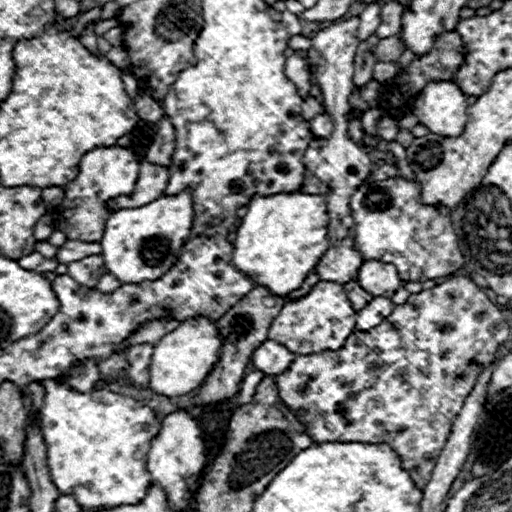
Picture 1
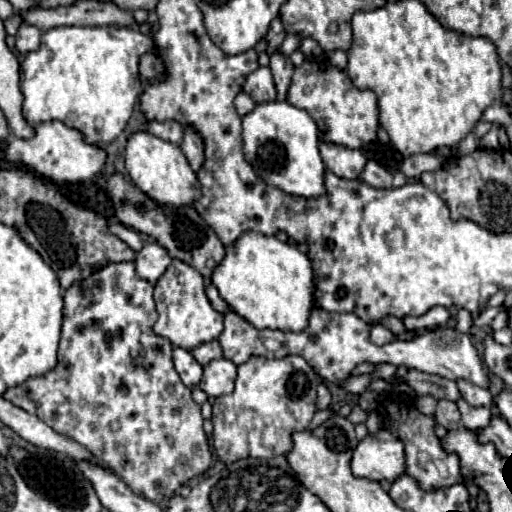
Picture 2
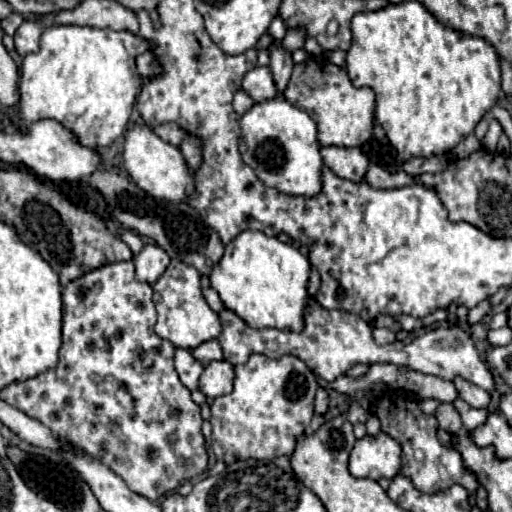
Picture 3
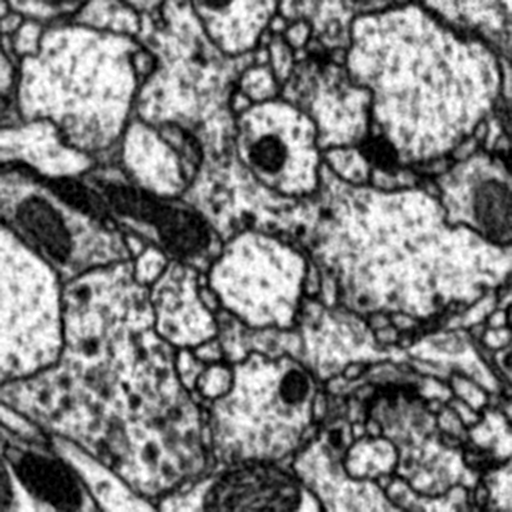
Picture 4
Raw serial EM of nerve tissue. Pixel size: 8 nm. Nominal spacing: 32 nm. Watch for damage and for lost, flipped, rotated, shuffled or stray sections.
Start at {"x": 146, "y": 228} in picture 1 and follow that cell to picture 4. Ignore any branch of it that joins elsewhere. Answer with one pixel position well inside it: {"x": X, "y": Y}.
{"x": 277, "y": 141}

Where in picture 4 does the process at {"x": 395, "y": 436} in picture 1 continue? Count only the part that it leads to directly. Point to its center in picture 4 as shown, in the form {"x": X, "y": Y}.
{"x": 116, "y": 391}

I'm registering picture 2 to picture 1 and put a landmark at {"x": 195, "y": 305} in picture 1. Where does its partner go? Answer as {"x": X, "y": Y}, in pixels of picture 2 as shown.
{"x": 214, "y": 190}

